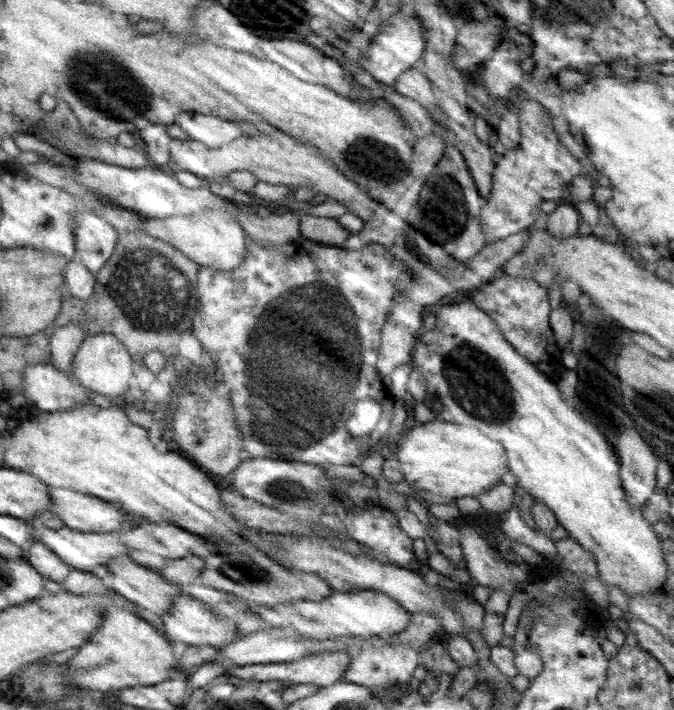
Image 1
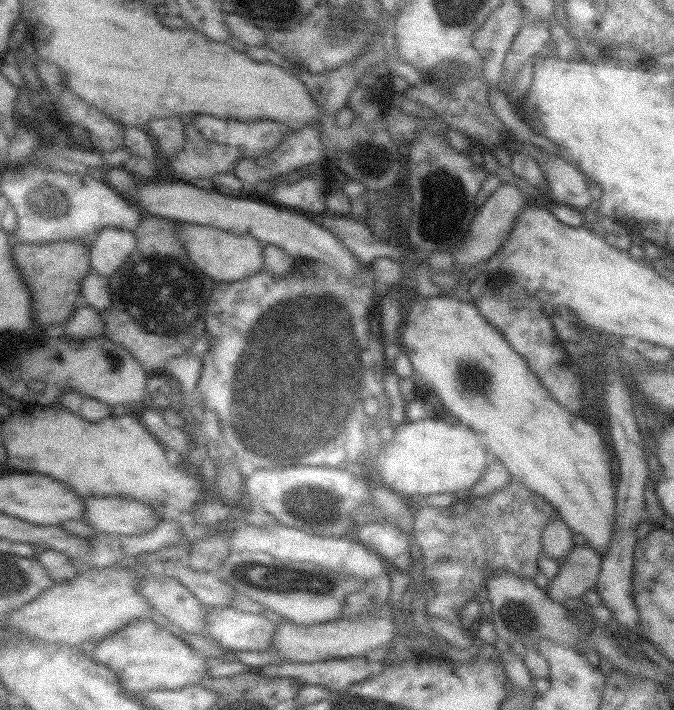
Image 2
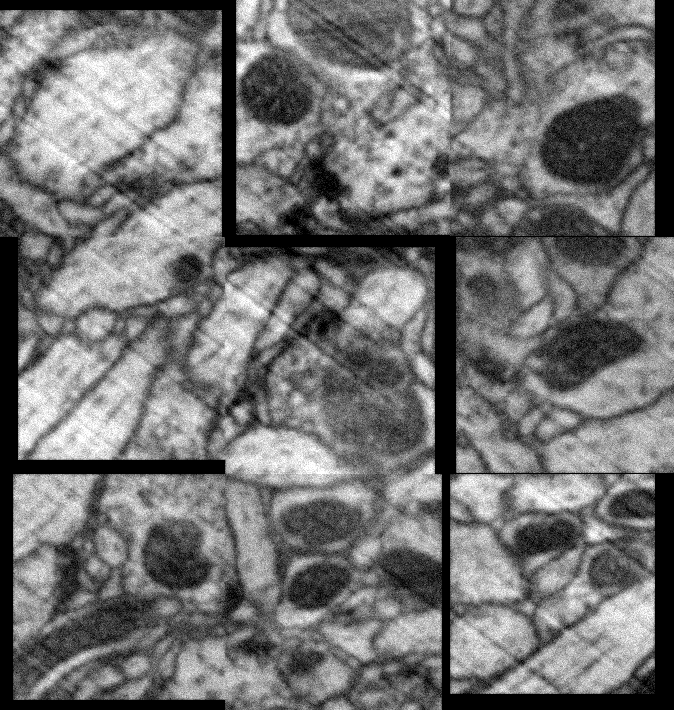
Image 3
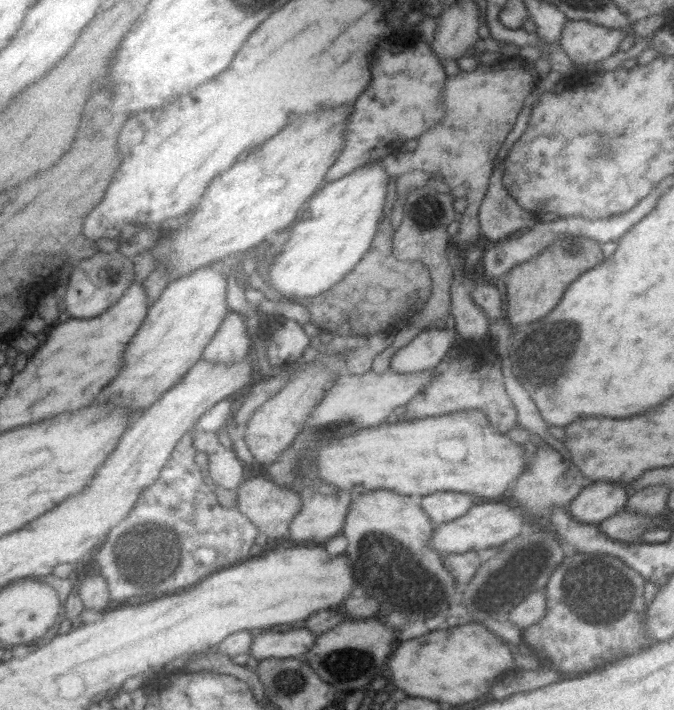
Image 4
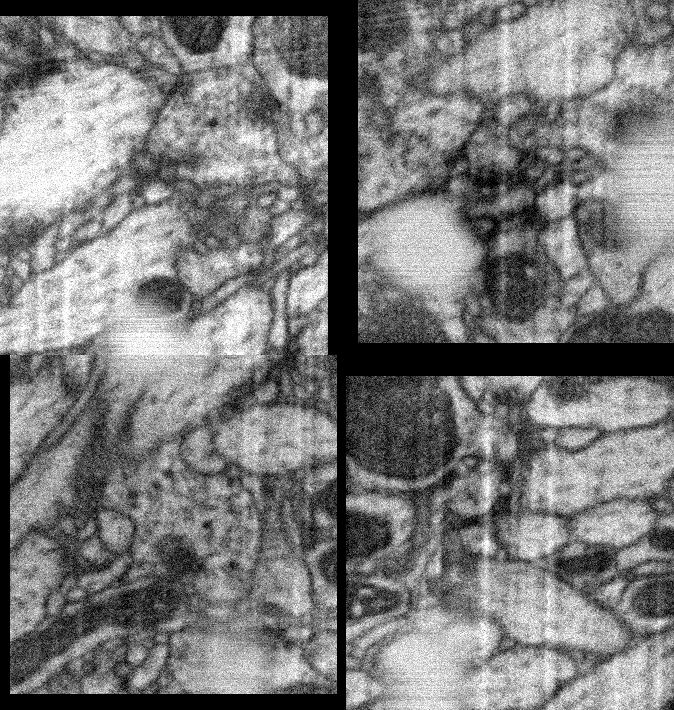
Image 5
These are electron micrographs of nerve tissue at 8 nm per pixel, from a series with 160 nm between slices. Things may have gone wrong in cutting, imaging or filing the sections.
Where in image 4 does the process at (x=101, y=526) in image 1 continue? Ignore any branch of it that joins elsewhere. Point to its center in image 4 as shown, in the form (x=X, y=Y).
(x=441, y=507)

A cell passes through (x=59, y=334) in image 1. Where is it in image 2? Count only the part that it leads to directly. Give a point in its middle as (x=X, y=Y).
(x=86, y=322)

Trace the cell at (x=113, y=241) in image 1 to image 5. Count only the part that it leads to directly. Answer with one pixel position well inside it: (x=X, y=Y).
(x=561, y=241)

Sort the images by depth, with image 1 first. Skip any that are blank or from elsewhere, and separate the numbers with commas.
1, 2, 5, 3, 4

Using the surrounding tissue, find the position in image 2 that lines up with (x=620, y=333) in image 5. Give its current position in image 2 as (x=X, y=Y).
(x=74, y=346)

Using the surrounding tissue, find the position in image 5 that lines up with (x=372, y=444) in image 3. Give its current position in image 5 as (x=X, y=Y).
(x=395, y=454)

